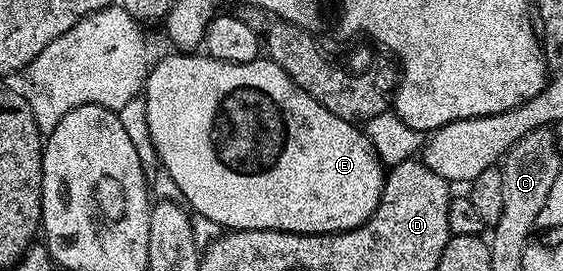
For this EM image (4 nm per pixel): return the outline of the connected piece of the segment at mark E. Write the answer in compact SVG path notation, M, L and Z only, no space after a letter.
M203 53L176 54L180 55L168 55L165 59L160 59L157 63L155 60L155 62L151 64L148 72L148 80L144 82L144 89L142 92L142 100L144 99L144 123L148 126L148 139L152 142L152 147L156 150L157 157L160 158L159 166L166 173L170 173L170 177L174 177L174 185L178 185L178 189L180 190L180 199L183 200L195 214L206 217L210 221L214 221L221 229L231 229L234 231L293 231L295 235L332 235L335 231L353 231L354 228L362 226L363 223L367 223L370 216L374 213L374 209L380 203L380 194L384 188L384 180L386 178L386 167L385 164L381 163L380 158L376 156L374 145L368 140L367 134L365 134L361 128L359 131L359 129L356 128L359 126L357 126L353 120L343 119L334 113L330 113L330 109L326 109L326 105L314 101L314 97L310 97L310 93L306 93L302 90L277 63L273 63L272 60L267 57L261 57L249 63L227 63L226 61L211 59L209 55Z

